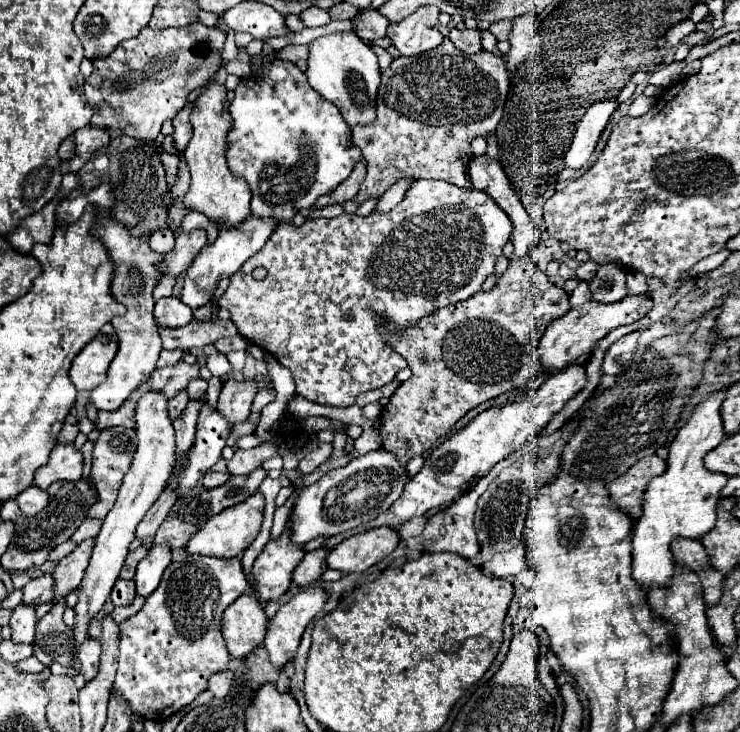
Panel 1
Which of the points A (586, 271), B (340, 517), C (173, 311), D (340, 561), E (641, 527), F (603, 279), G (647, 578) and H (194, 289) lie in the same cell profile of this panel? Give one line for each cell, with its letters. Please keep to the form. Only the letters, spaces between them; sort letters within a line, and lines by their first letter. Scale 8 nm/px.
A
B
C
D
E G
F
H

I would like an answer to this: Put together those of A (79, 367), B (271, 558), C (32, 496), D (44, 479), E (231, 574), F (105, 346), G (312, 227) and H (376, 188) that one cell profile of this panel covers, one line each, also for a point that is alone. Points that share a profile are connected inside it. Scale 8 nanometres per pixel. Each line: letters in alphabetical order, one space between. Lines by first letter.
A F
B
C
D
E
G
H

